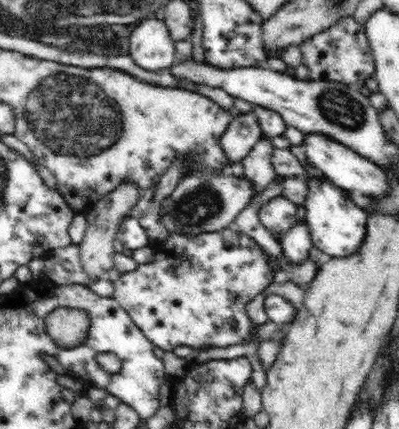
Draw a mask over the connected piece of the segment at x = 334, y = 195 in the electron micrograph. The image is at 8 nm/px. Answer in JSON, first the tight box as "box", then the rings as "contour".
{"box":[303,177,368,257],"contour":[[[311,177],[307,180],[307,196],[303,205],[306,209],[304,220],[309,227],[313,246],[330,257],[349,256],[361,248],[361,242],[365,240],[367,234],[368,213],[349,197],[345,189],[333,184],[327,178]]]}

